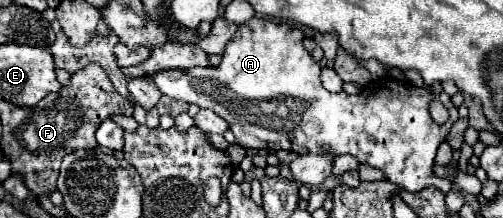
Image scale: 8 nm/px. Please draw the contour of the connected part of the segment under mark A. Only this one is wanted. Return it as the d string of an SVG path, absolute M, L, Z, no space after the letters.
M251 18L249 22L237 28L237 34L229 40L219 66L189 68L189 70L171 68L169 72L159 72L157 76L143 76L143 80L147 78L153 80L159 92L173 100L197 104L199 108L209 108L217 112L221 118L229 122L229 128L237 136L237 144L243 148L279 146L281 150L289 150L297 154L305 154L305 152L353 154L359 158L359 162L383 170L387 180L391 180L393 184L397 184L399 188L407 192L417 192L427 186L435 186L447 194L453 184L445 178L433 178L433 160L435 160L439 142L445 140L451 126L459 118L457 108L453 106L451 98L447 94L443 96L443 104L449 110L449 122L439 126L433 122L429 114L429 102L437 100L439 96L423 88L417 88L417 86L409 86L409 88L401 86L392 78L372 81L355 96L347 96L344 91L341 91L341 94L331 94L321 84L319 62L315 62L309 56L301 40L303 40L303 32L293 24L273 22L267 18Z

